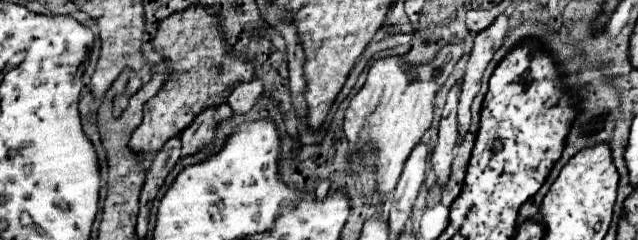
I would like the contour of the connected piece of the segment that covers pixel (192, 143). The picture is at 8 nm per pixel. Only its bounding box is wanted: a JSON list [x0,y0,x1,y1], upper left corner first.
[182,103,232,157]

